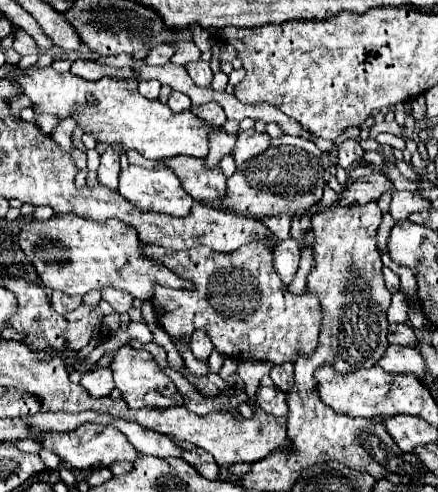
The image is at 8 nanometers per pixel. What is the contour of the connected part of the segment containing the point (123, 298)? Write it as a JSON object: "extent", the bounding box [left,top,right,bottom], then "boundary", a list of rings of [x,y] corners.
{"extent":[101,289,133,313],"boundary":[[[101,289],[103,301],[107,301],[117,313],[125,313],[133,307],[133,295],[125,293],[125,291],[117,291],[117,289]]]}

